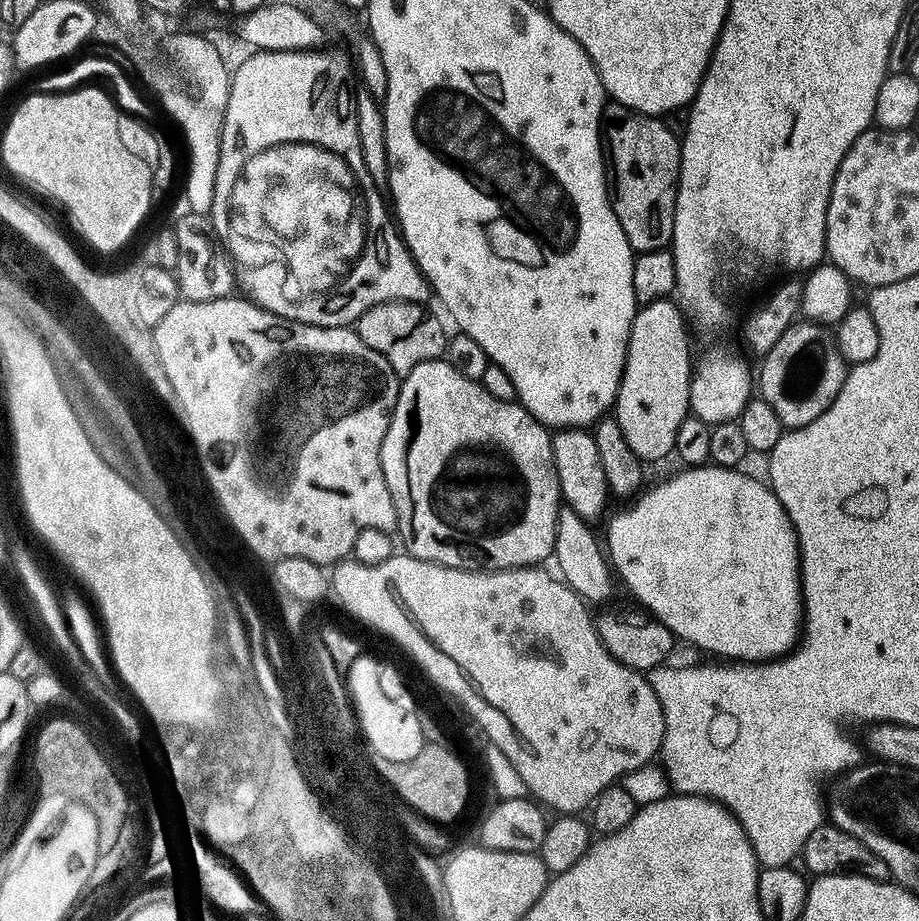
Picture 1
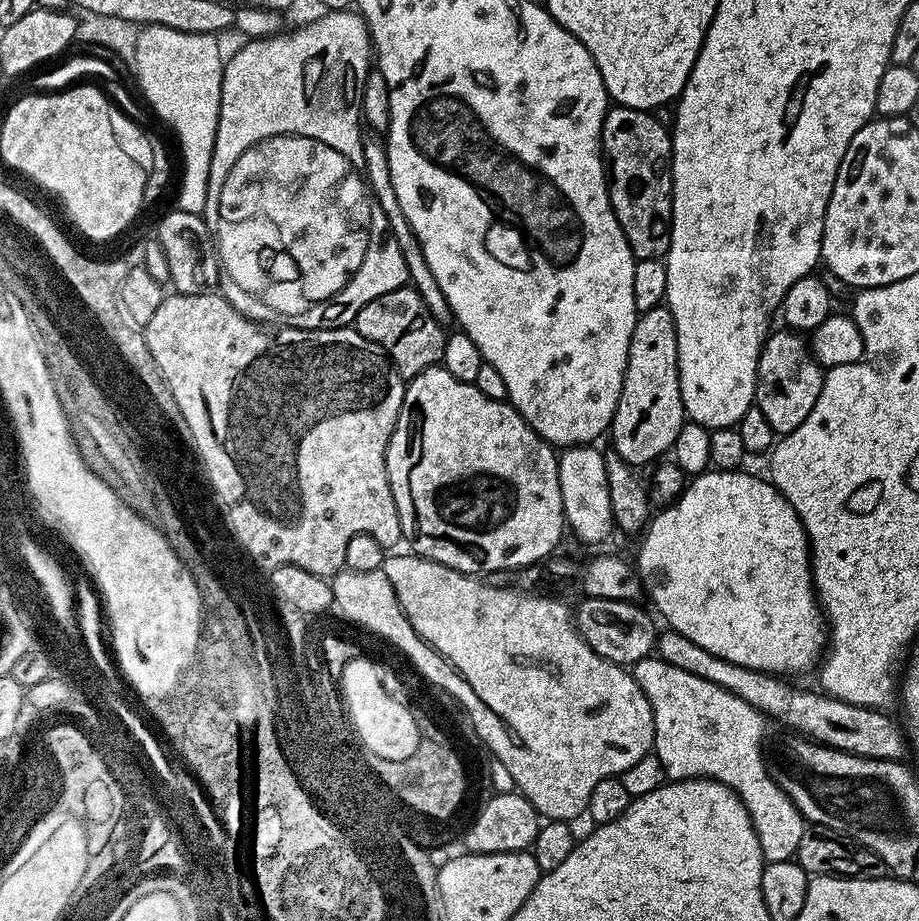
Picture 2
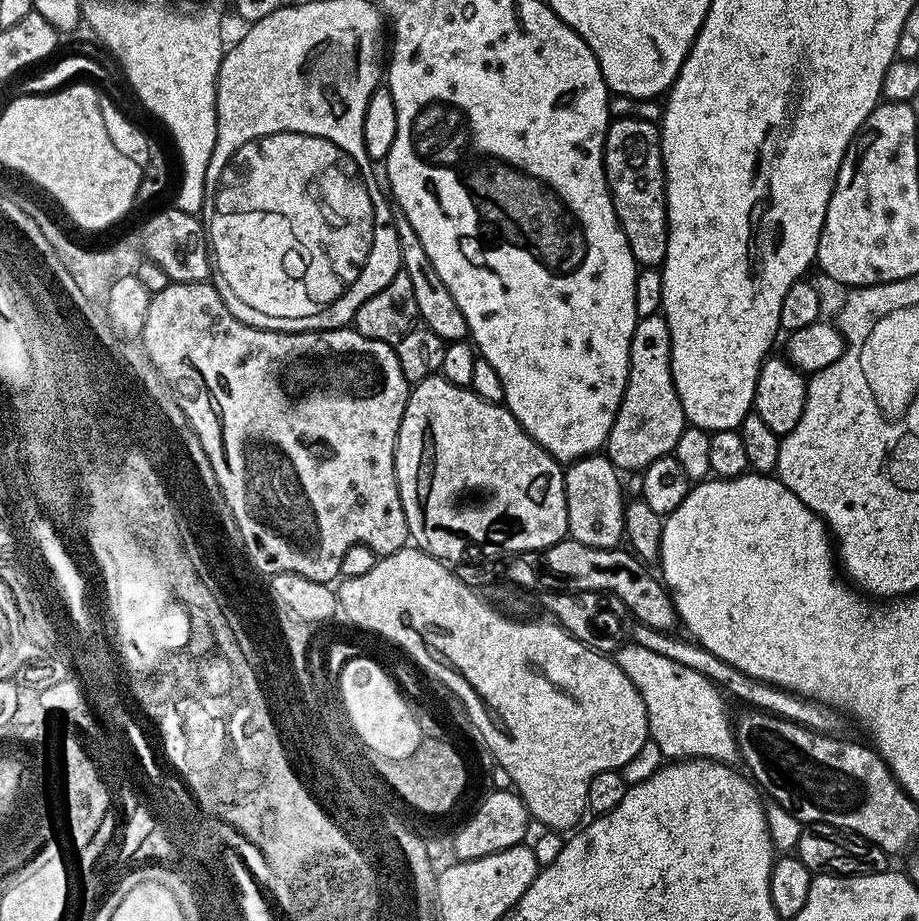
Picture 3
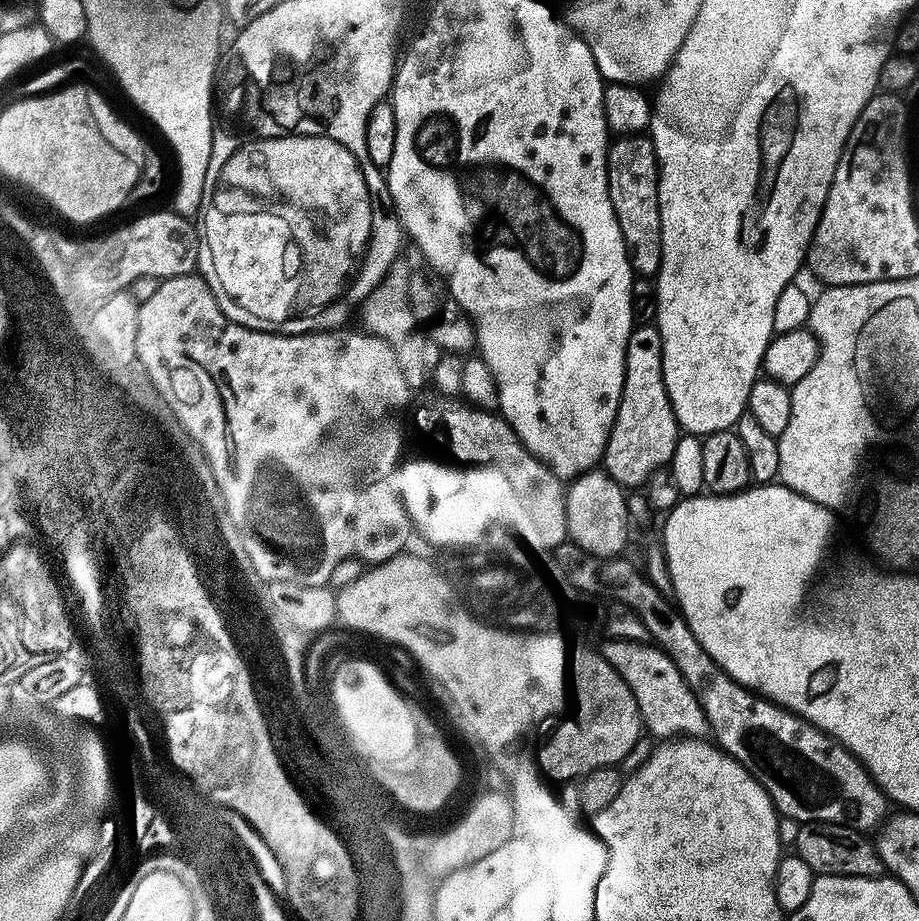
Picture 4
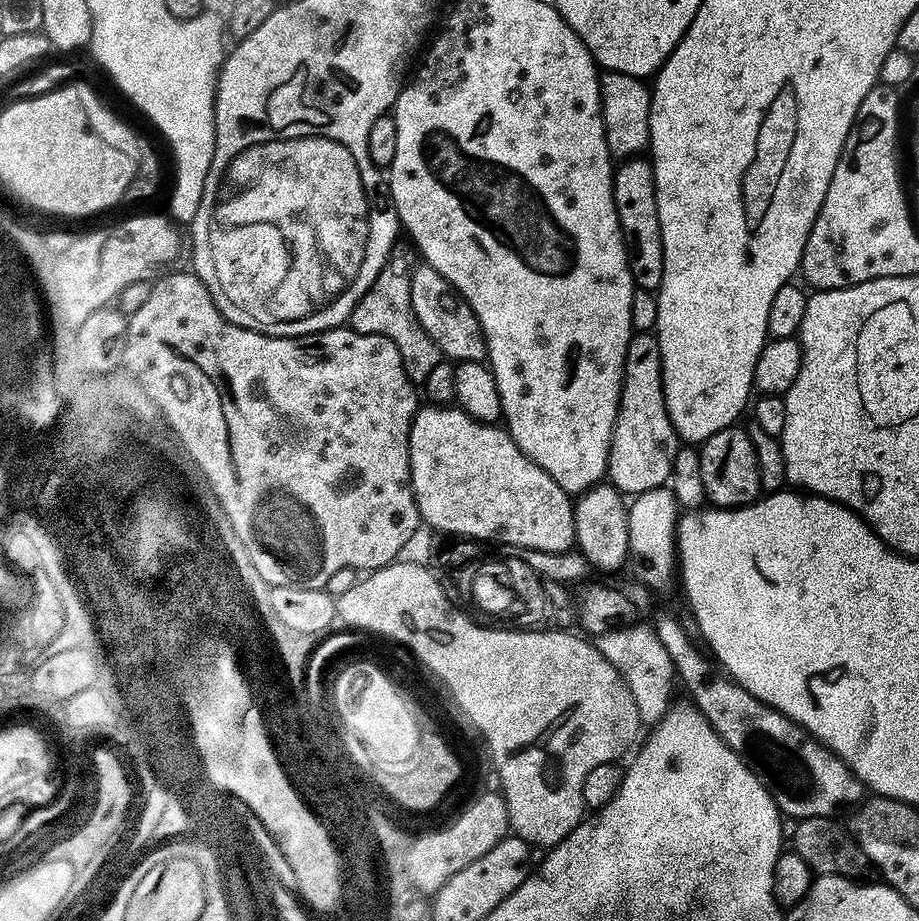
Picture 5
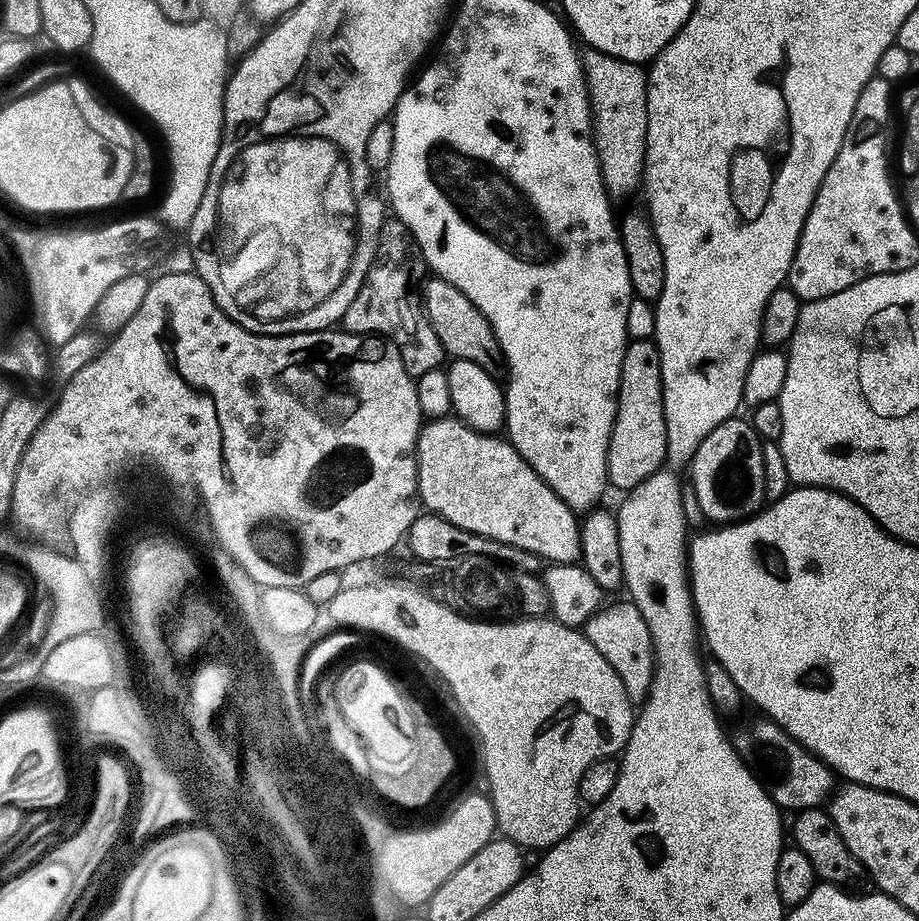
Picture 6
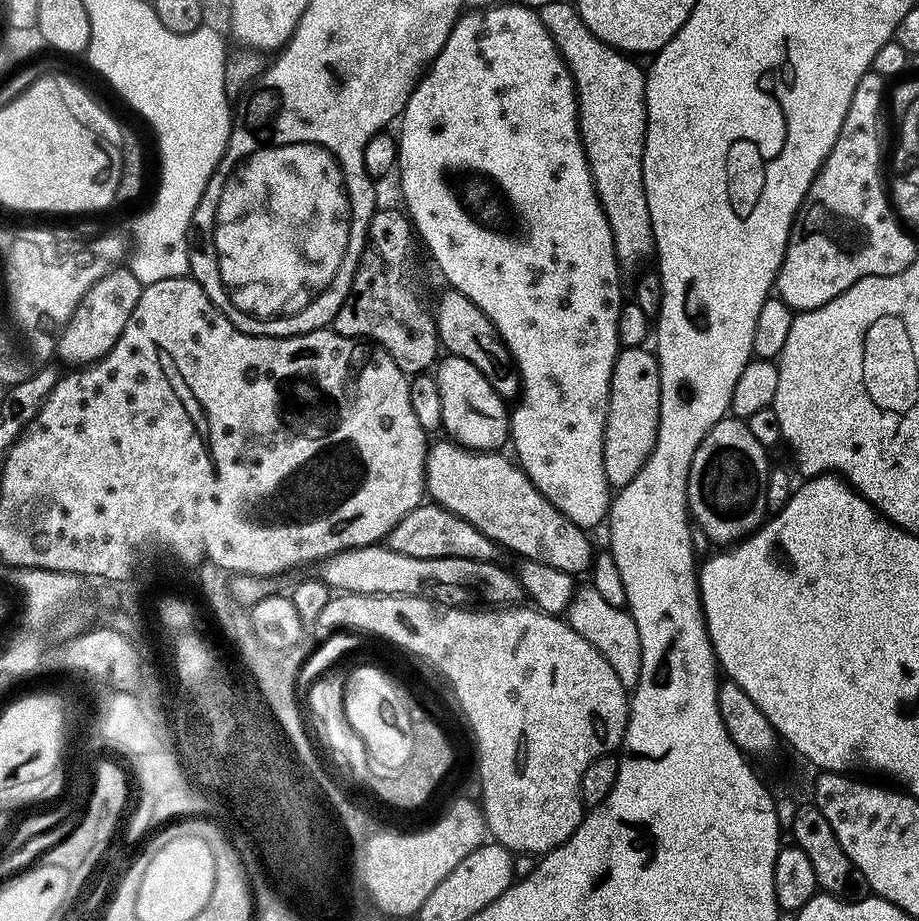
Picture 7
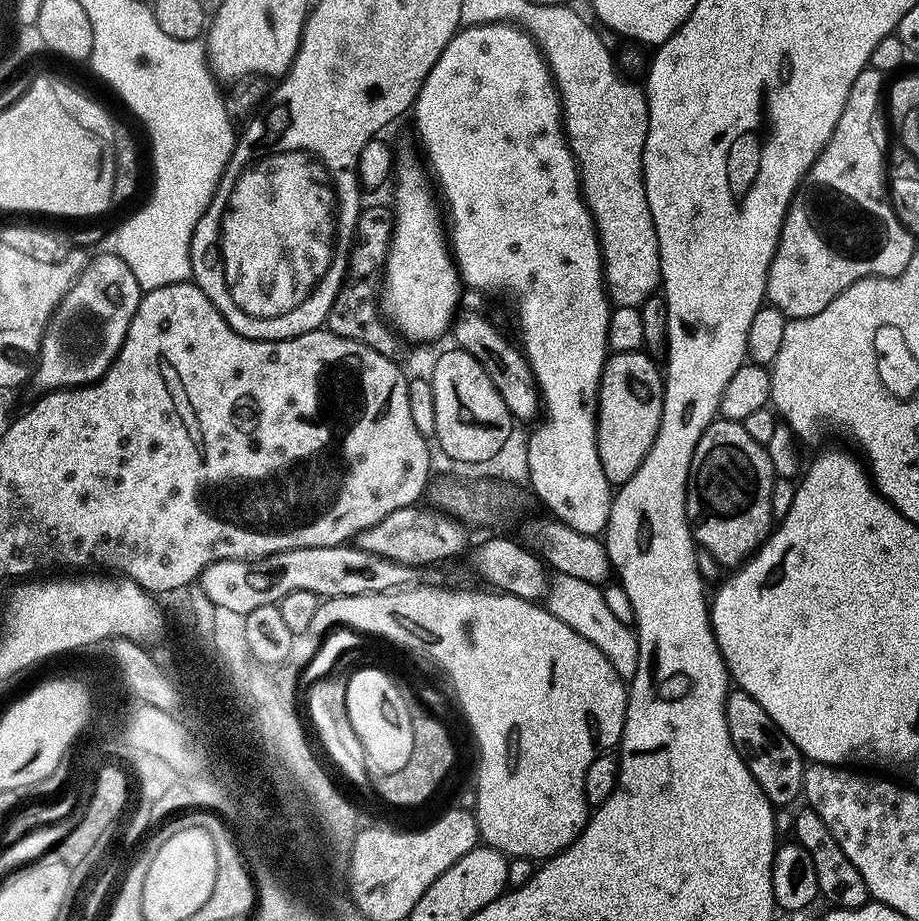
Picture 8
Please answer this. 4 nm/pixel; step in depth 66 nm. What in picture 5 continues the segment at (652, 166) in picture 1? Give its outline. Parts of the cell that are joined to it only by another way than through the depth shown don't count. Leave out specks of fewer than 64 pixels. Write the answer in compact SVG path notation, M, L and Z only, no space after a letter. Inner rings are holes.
M628 158L615 169L612 178L612 197L616 203L616 214L620 217L620 230L626 241L628 268L632 279L644 288L659 289L664 273L664 251L658 226L658 202L652 177L652 166L647 159Z

